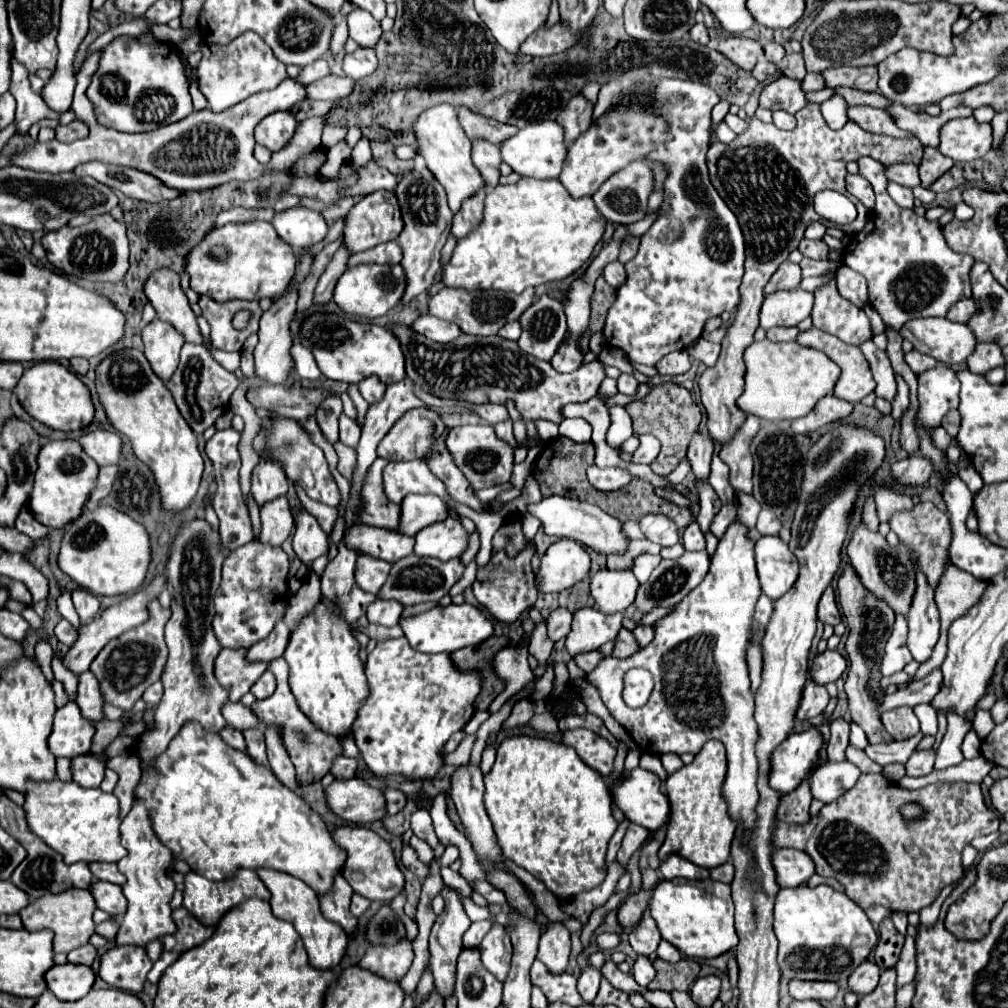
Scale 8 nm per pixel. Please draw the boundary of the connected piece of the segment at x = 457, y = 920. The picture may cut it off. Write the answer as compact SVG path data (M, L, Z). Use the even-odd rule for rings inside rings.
M448 887L442 889L446 907L442 915L436 917L436 923L430 933L430 953L432 953L432 975L434 983L448 997L454 991L456 981L456 959L462 951L462 935L470 927L470 919L464 913L464 907L454 891Z

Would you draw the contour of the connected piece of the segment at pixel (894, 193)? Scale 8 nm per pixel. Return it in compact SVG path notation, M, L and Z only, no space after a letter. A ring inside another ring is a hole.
M890 183L890 185L888 185L888 193L890 193L892 199L896 199L896 203L898 203L900 207L912 207L912 203L914 203L912 189L908 189L908 187Z

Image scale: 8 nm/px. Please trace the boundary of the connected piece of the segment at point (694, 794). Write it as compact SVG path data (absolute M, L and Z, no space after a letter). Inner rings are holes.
M716 739L706 741L690 765L684 765L666 779L666 793L672 805L672 815L668 823L666 841L658 851L658 857L662 861L670 853L680 853L682 857L688 857L688 861L692 861L694 865L712 869L730 859L730 843L736 825L722 797L724 779L726 779L726 749L724 743Z

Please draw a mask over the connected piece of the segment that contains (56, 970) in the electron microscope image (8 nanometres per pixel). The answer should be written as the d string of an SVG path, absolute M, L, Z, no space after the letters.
M54 965L46 973L48 989L62 1001L78 1001L82 999L94 985L94 971L88 965Z

